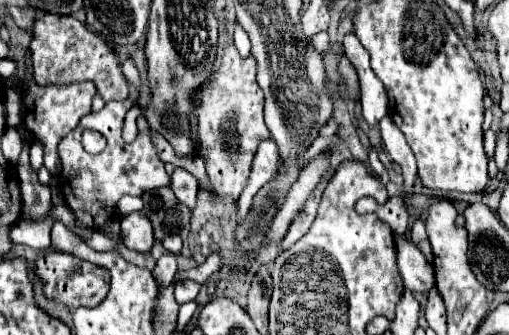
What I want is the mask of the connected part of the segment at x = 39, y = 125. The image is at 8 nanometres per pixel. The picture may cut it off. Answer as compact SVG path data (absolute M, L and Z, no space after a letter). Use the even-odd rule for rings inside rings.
M30 82L28 92L22 98L22 120L28 126L28 130L34 134L36 140L44 142L44 166L50 170L50 174L58 176L60 174L60 156L56 154L56 146L60 138L70 134L80 118L84 114L91 112L92 98L97 93L96 86L92 82L72 82L64 86L36 86ZM30 100L32 100L32 110L30 110Z

